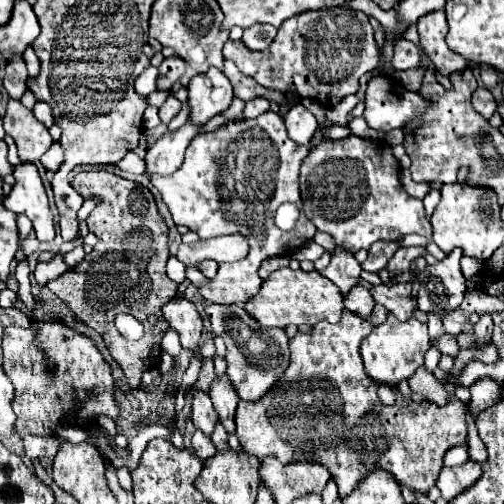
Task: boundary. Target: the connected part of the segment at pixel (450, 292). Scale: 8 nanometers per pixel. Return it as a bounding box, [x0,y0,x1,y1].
[418,249,466,313]

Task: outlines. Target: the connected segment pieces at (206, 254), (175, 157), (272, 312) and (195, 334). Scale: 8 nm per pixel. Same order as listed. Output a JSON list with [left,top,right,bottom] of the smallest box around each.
[[178,235,248,265],[146,123,200,175],[246,267,344,327],[162,299,202,353]]

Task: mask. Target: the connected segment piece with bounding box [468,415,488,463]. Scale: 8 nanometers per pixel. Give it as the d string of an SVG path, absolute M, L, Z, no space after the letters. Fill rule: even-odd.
M468 415L468 447L470 447L470 459L474 459L476 463L484 463L488 459L486 447L482 443L482 439L478 437L476 423L472 421L472 415Z

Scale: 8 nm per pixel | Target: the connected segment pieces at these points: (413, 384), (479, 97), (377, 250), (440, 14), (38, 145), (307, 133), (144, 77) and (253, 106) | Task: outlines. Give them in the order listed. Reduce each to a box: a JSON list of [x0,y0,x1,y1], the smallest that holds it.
[[408,367,452,405],[472,87,496,119],[362,241,399,273],[418,11,468,77],[4,101,52,163],[284,105,318,145],[134,67,158,95],[244,99,270,119]]

